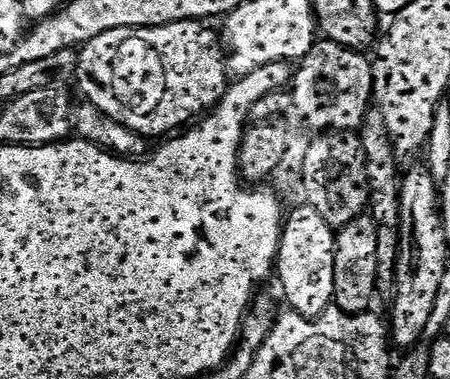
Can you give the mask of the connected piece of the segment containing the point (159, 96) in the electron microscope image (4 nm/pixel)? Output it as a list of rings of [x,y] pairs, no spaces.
[[[180,21],[179,23],[160,25],[159,27],[147,27],[146,29],[103,31],[103,35],[95,35],[95,39],[91,39],[80,46],[75,85],[81,88],[82,95],[90,101],[88,104],[92,108],[103,111],[103,115],[115,119],[115,123],[123,123],[123,127],[141,134],[146,139],[152,139],[152,137],[157,137],[156,139],[164,138],[166,135],[188,126],[198,115],[212,110],[227,88],[227,80],[225,81],[225,77],[227,78],[227,54],[223,48],[222,38],[218,34],[216,37],[213,33],[201,33],[201,28],[203,28],[203,25],[200,21]]]

